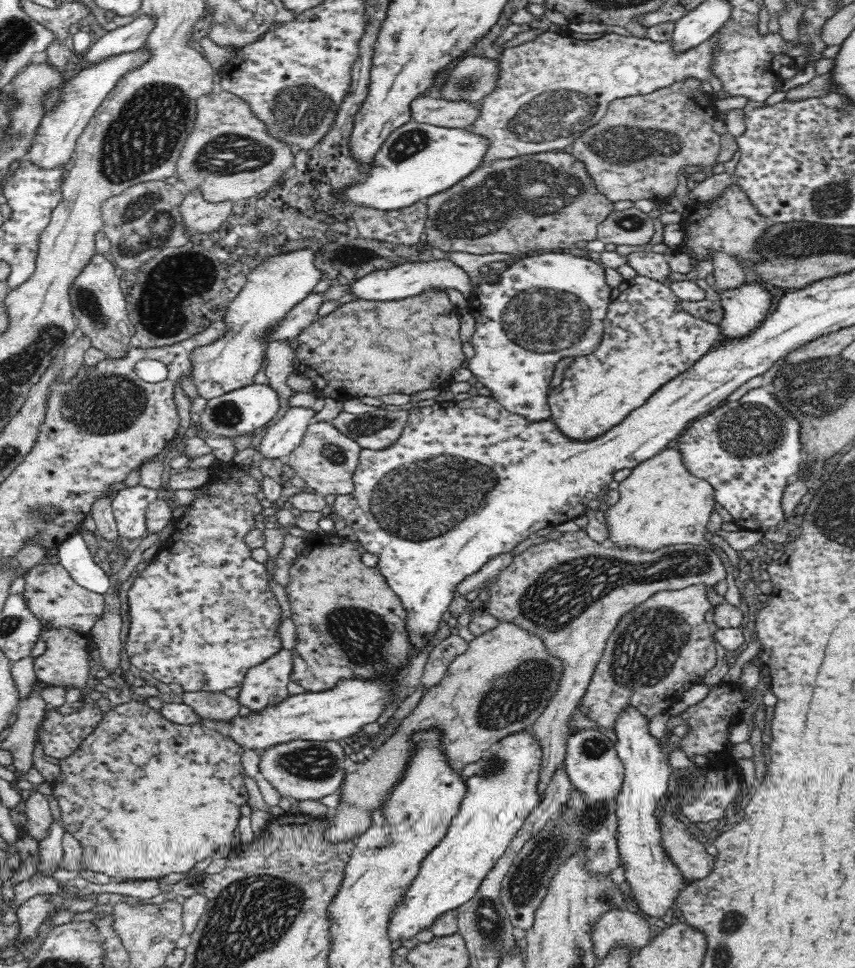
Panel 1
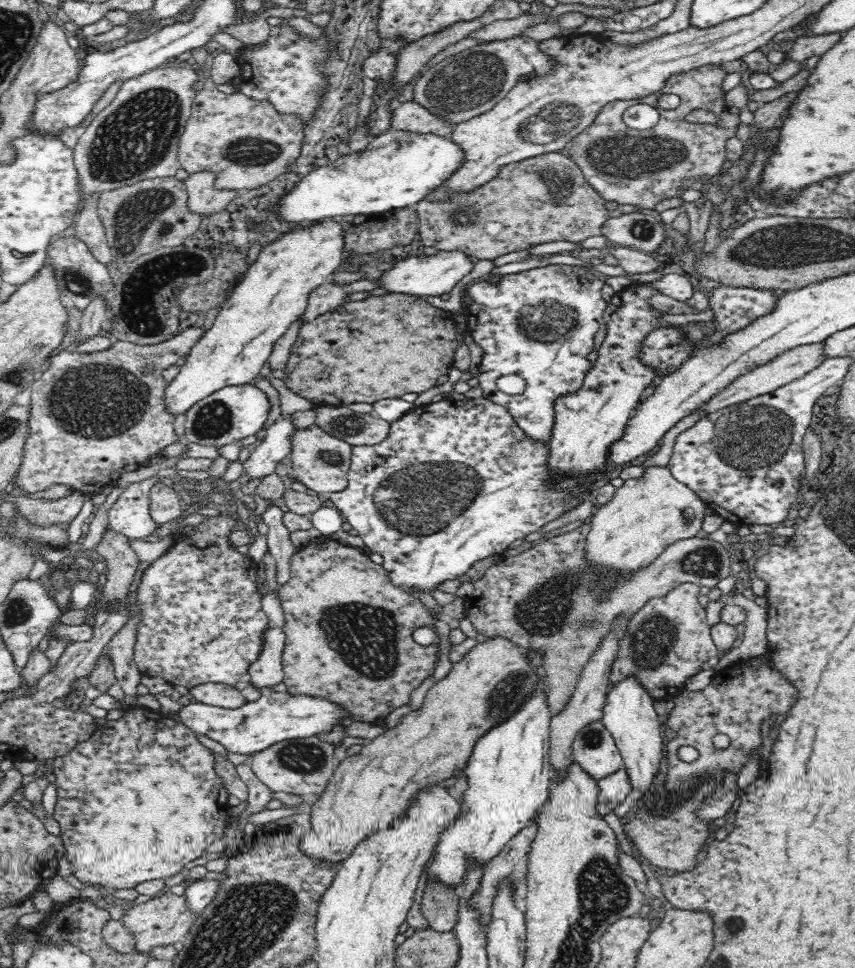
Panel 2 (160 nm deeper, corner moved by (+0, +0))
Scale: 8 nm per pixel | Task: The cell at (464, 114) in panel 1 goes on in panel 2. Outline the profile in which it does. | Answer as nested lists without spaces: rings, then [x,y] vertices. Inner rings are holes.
[[[412,101],[395,104],[389,129],[392,131],[412,132],[413,134],[440,135],[444,141],[450,139],[453,132],[451,126],[445,120],[437,118],[435,114]]]

